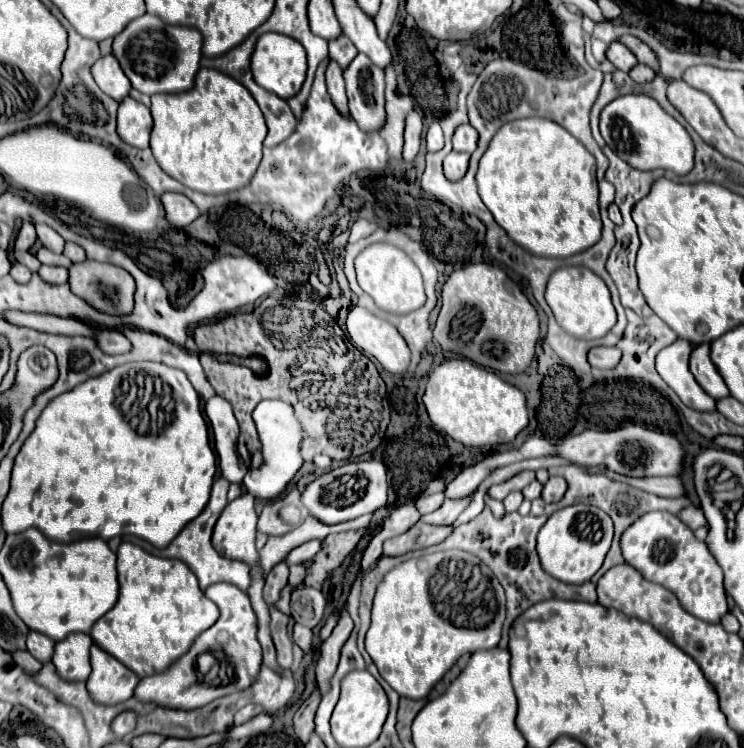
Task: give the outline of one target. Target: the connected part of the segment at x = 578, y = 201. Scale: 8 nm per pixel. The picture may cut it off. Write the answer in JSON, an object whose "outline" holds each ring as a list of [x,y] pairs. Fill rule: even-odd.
{"outline":[[[521,118],[503,124],[479,162],[477,186],[495,222],[535,256],[569,258],[601,238],[595,158],[557,122]]]}

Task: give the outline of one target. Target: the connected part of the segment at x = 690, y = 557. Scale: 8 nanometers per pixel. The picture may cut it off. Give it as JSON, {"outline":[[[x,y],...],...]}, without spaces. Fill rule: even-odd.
{"outline":[[[669,512],[643,514],[639,520],[635,520],[631,524],[631,528],[627,528],[623,532],[621,552],[623,552],[625,562],[629,566],[633,566],[637,572],[641,572],[649,582],[661,584],[667,590],[671,590],[689,614],[693,614],[697,618],[703,618],[705,622],[719,622],[721,616],[727,612],[727,596],[725,596],[725,590],[723,590],[723,572],[721,572],[719,564],[715,564],[715,558],[707,550],[705,542],[697,540],[693,536],[693,532],[677,516],[673,516]]]}

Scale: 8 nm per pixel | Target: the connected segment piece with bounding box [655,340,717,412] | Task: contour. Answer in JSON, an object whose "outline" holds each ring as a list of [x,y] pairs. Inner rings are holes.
{"outline":[[[677,340],[669,348],[659,352],[655,366],[659,376],[673,388],[673,392],[681,398],[681,402],[697,412],[715,412],[715,400],[707,396],[689,370],[689,356],[693,352],[693,344],[687,340]]]}

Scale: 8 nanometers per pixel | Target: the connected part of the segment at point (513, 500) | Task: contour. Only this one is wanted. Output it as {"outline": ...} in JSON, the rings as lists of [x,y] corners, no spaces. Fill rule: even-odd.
{"outline":[[[511,492],[511,494],[503,500],[503,504],[505,504],[505,514],[509,514],[509,512],[517,512],[519,506],[521,506],[521,502],[523,502],[521,492]]]}

